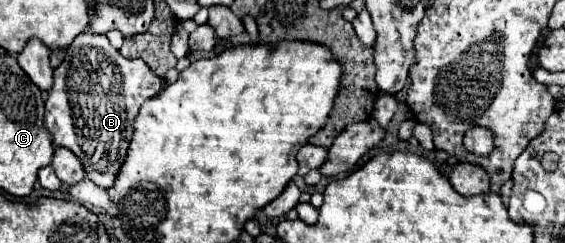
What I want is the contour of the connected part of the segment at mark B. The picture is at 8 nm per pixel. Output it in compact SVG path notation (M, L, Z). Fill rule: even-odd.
M83 32L79 34L71 46L67 46L63 62L53 72L53 86L47 92L45 100L45 128L49 130L55 146L67 146L83 164L85 174L99 188L109 190L117 180L117 170L121 170L125 162L125 154L129 150L133 138L133 122L141 108L141 104L159 94L163 82L149 66L141 60L123 58L107 40L107 36Z

